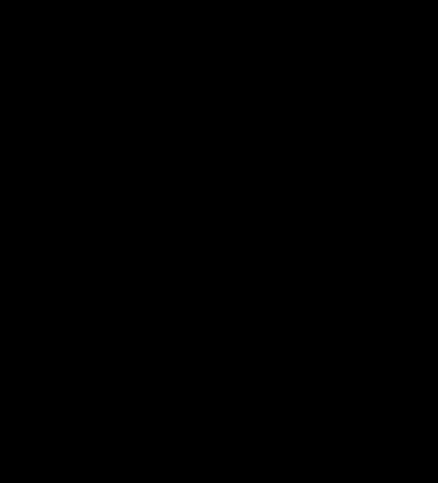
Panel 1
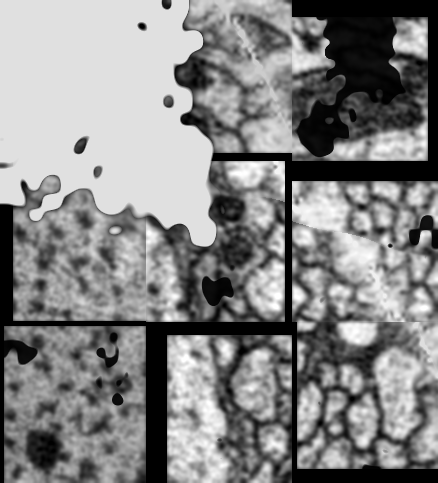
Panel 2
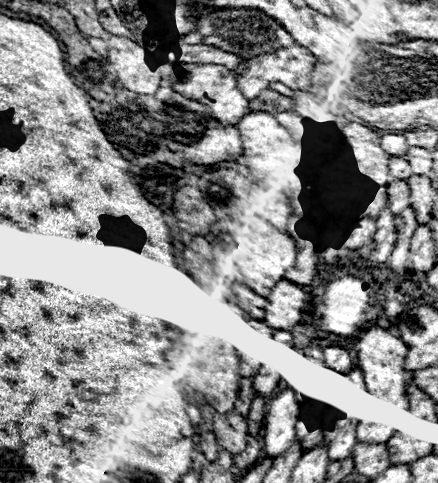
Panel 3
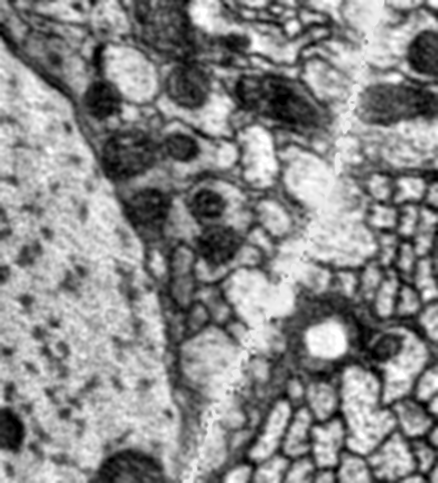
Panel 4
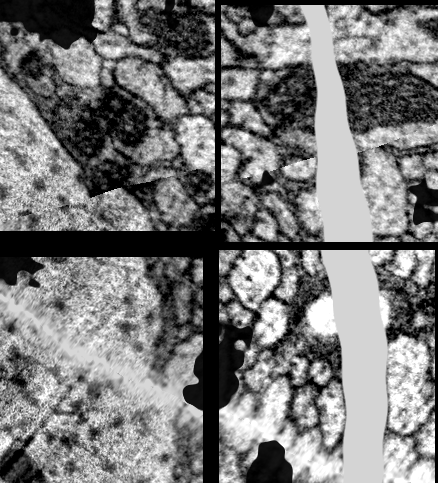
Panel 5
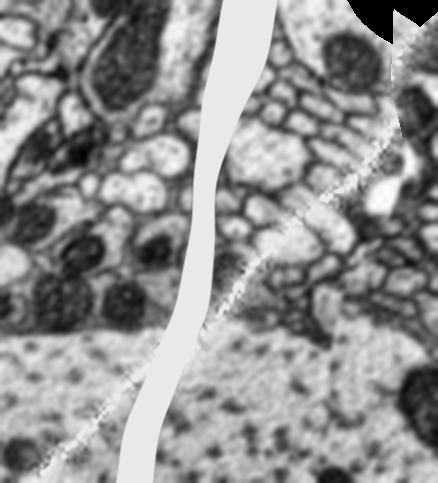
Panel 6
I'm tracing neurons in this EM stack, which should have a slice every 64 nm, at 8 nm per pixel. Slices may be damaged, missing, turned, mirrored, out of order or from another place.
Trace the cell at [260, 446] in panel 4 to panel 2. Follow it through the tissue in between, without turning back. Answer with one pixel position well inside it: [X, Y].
[307, 408]

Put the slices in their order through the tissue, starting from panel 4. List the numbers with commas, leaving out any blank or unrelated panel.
4, 6, 2, 3, 5

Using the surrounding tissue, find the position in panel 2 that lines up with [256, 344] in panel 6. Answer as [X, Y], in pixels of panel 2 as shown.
[160, 302]

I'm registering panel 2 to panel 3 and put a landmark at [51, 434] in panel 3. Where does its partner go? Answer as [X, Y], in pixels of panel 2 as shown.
[86, 423]

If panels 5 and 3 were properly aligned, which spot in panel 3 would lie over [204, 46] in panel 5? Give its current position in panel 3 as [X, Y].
[265, 40]

